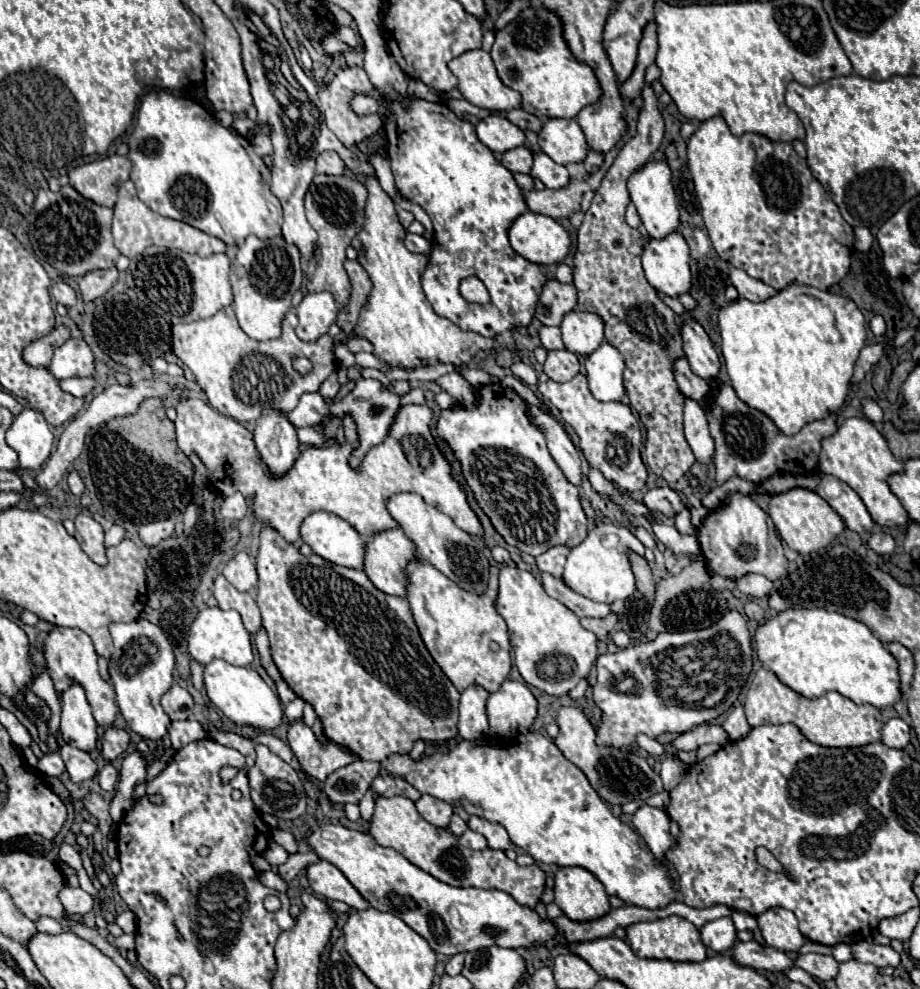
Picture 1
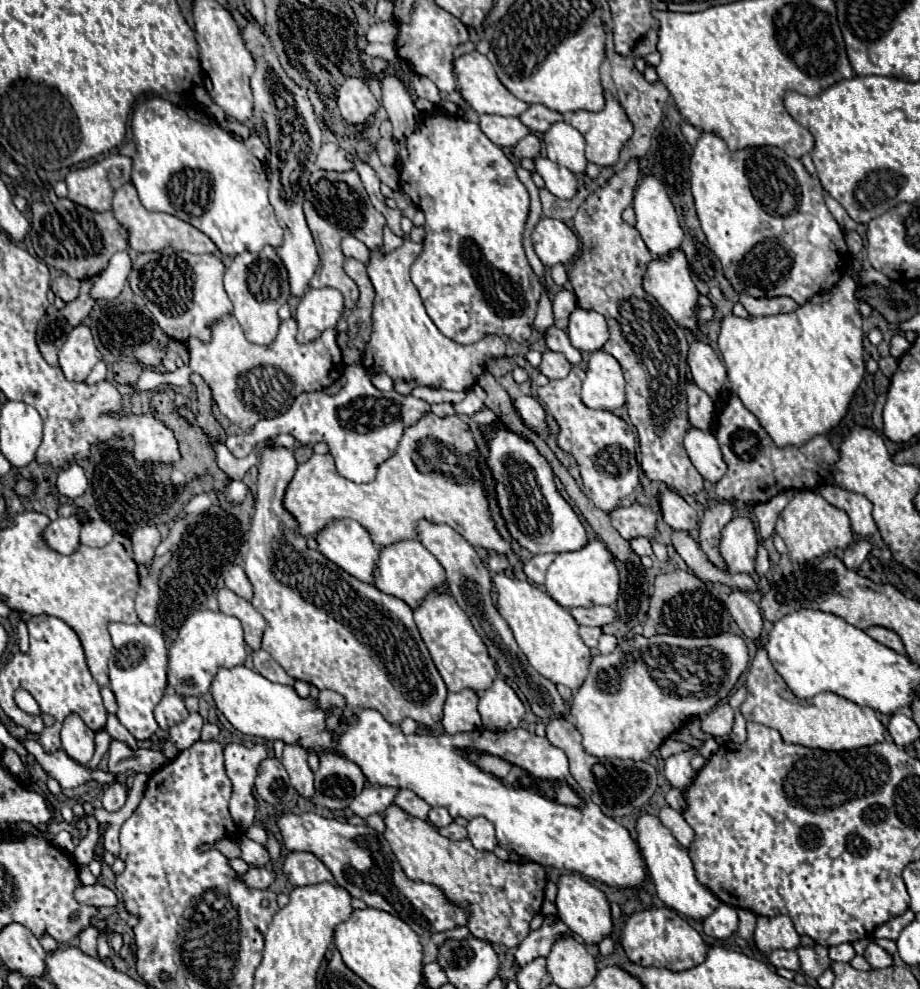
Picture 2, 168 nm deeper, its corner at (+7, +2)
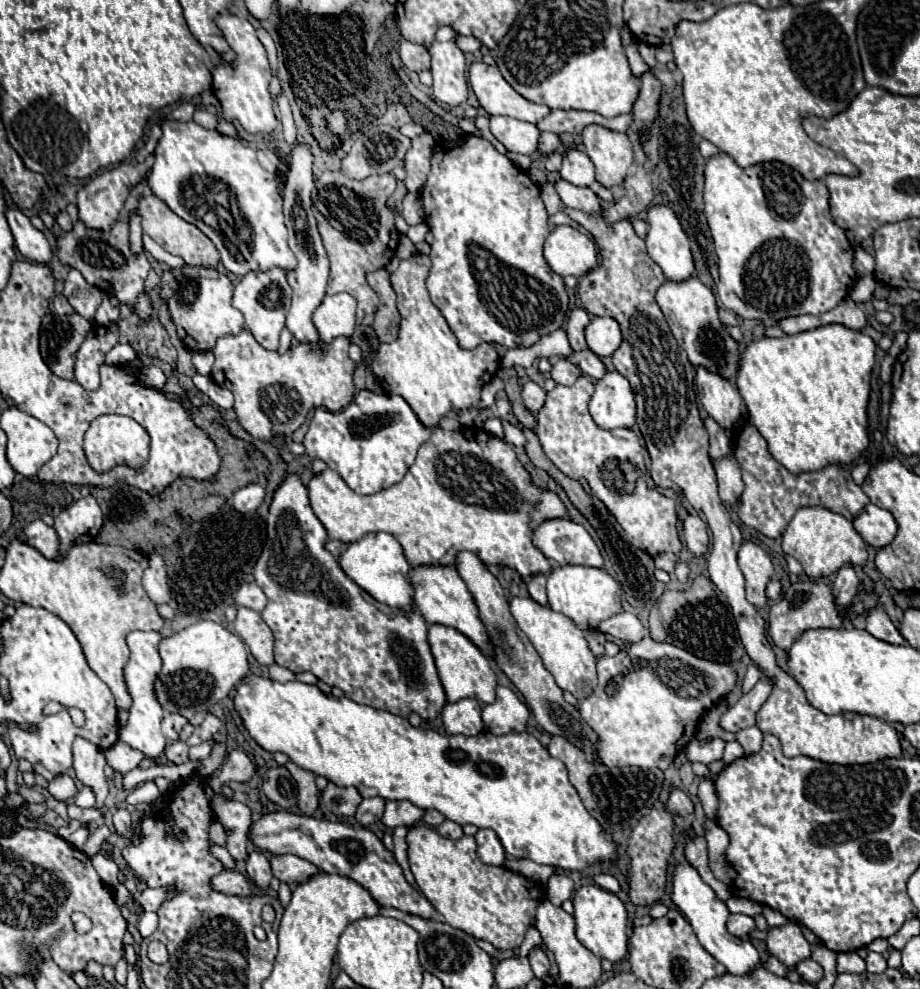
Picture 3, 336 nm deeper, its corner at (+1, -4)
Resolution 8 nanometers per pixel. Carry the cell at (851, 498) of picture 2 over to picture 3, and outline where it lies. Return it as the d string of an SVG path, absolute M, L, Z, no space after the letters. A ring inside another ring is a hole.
M869 504L853 522L855 530L863 536L863 540L875 548L883 548L893 542L897 534L897 522L893 514L885 508Z

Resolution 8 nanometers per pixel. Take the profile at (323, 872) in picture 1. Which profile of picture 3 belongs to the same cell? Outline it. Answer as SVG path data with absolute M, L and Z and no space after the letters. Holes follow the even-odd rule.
M293 854L271 856L269 864L273 870L273 876L285 884L301 884L319 872L315 864L311 864L299 856L293 856Z

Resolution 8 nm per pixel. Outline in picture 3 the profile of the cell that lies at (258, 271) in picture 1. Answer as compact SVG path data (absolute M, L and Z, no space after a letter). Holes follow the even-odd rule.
M273 268L269 272L249 272L247 276L243 276L235 286L233 306L245 316L245 328L265 350L279 348L279 334L285 328L285 316L291 306L291 288L283 270Z

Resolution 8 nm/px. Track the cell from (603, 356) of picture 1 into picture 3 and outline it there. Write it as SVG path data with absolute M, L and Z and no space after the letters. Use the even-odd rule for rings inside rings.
M613 370L597 380L589 412L603 430L631 428L635 424L635 398L627 378Z

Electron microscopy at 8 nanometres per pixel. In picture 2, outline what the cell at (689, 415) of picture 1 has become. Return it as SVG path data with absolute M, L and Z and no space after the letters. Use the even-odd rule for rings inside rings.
M691 426L685 434L685 450L689 454L689 460L705 480L715 484L725 474L727 466L721 458L721 450L713 432L701 432L699 428Z

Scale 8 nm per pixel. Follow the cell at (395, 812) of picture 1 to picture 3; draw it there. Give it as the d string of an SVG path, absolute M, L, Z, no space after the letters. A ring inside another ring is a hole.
M413 826L407 834L409 866L419 890L447 924L477 940L491 942L497 950L517 950L527 928L535 922L535 910L543 900L543 886L537 884L537 900L529 894L529 880L507 868L483 864L475 850L475 838L449 840L429 826Z

